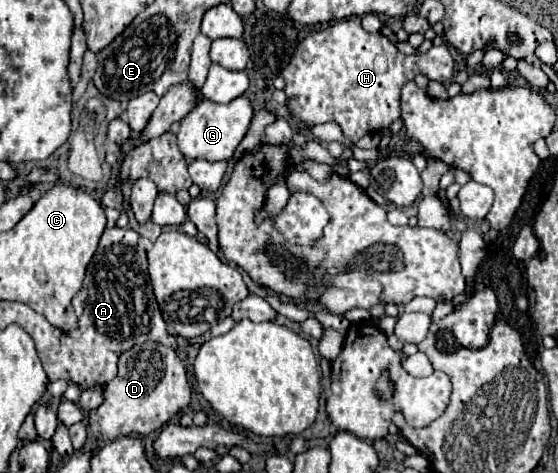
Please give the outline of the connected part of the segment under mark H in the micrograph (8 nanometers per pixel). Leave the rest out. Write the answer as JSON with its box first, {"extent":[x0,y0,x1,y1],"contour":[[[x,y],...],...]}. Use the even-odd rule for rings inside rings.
{"extent":[280,18,454,140],"contour":[[[348,18],[336,22],[320,32],[308,34],[296,48],[294,58],[290,64],[280,72],[286,82],[286,96],[288,96],[288,110],[292,116],[302,120],[306,126],[322,124],[322,122],[338,122],[344,134],[350,140],[360,140],[366,134],[386,130],[394,120],[400,118],[400,88],[406,82],[412,82],[416,74],[426,74],[430,80],[438,80],[442,84],[452,80],[454,74],[454,58],[446,44],[432,46],[424,54],[418,56],[404,56],[396,50],[396,46],[384,34],[370,34],[362,28],[360,18]]]}

